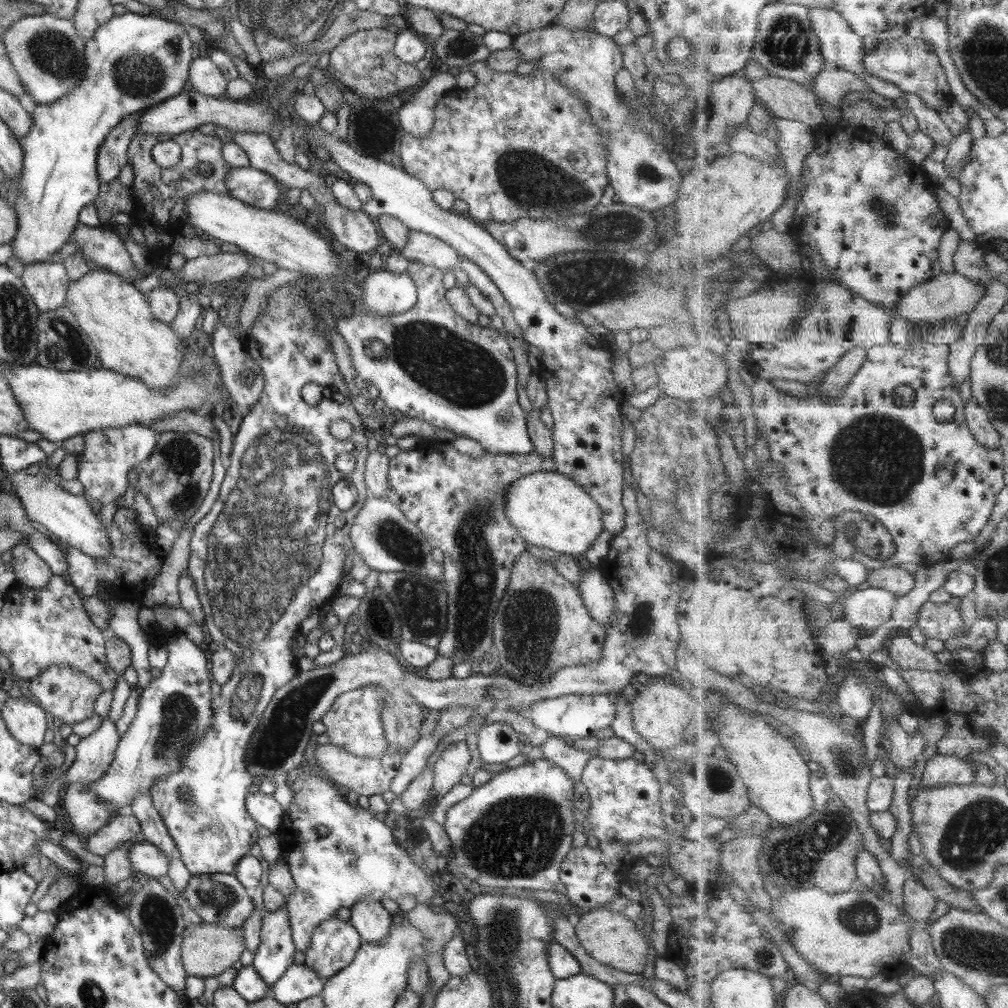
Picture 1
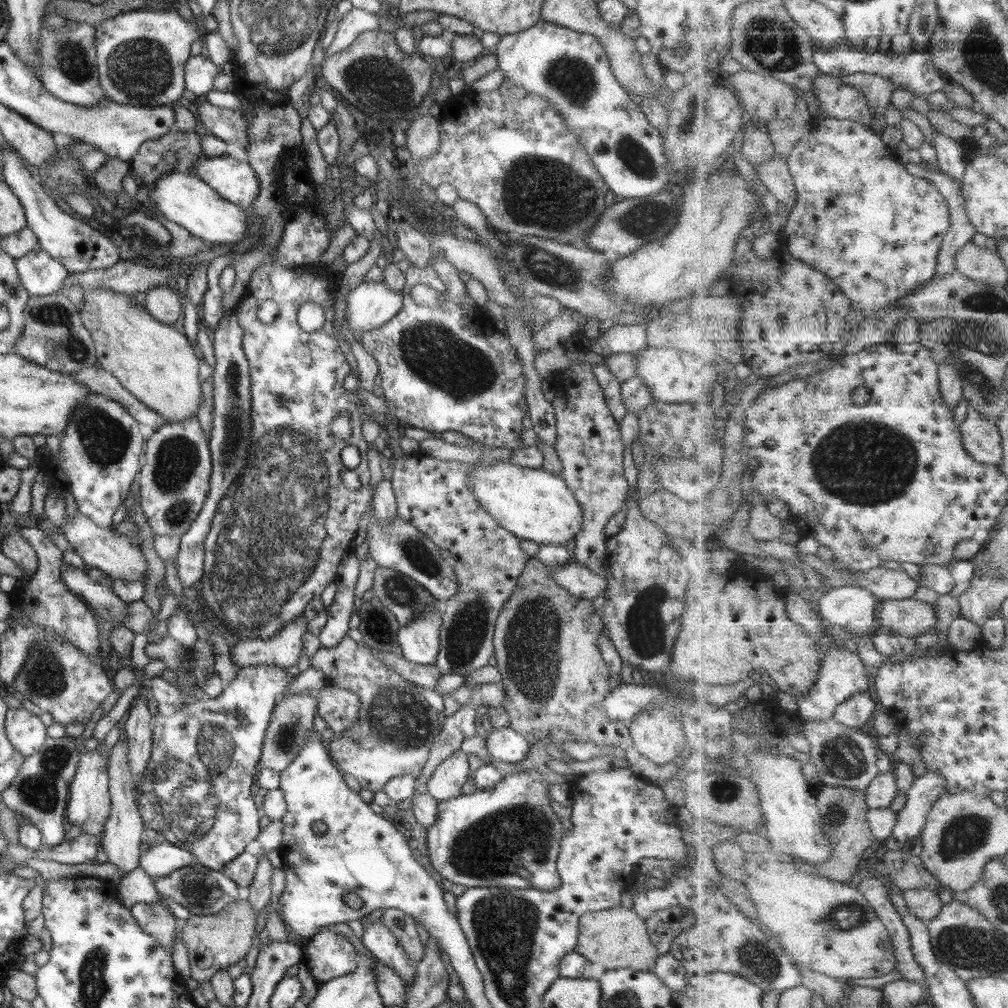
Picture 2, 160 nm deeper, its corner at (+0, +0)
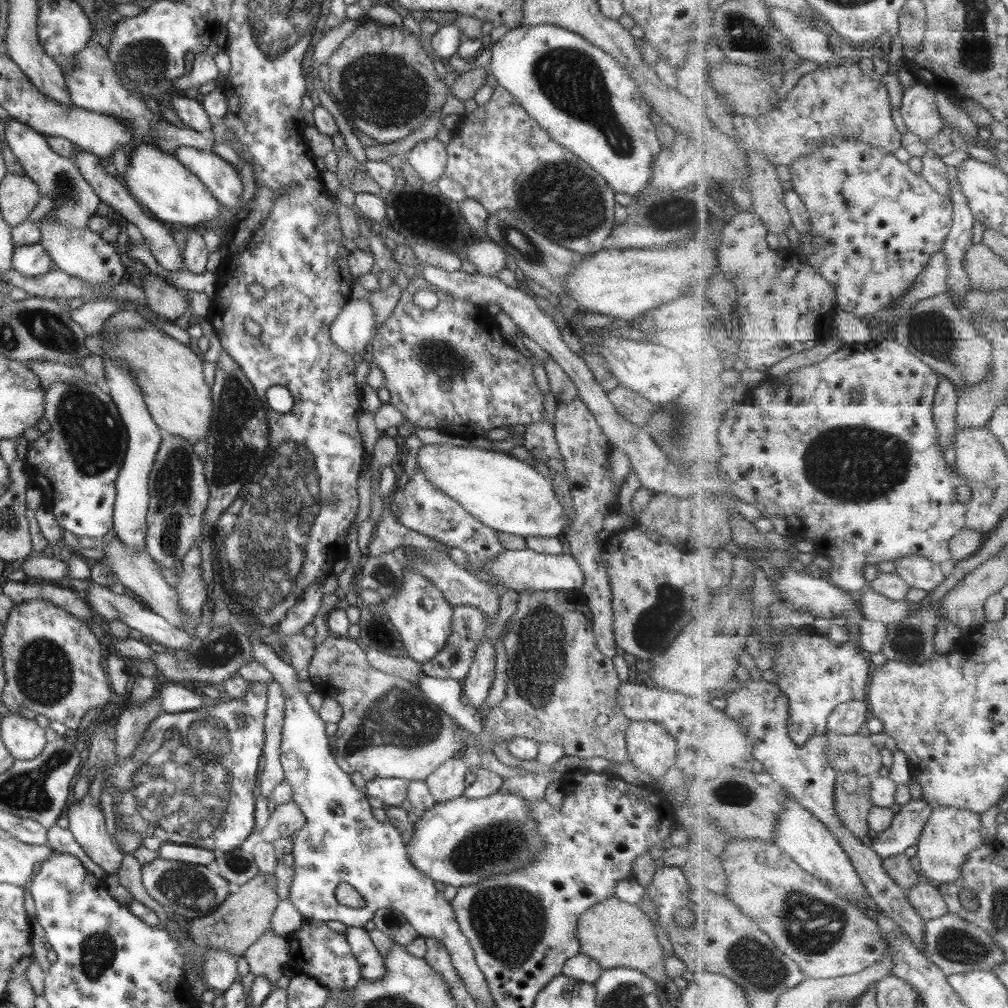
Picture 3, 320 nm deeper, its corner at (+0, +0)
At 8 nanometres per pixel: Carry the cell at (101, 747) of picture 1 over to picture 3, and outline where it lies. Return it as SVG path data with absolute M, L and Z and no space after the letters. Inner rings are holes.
M85 795L81 800L74 800L67 809L68 829L72 832L74 842L85 853L85 856L97 864L104 872L104 876L116 874L122 861L122 852L106 833L103 823L103 813L95 806L95 801Z

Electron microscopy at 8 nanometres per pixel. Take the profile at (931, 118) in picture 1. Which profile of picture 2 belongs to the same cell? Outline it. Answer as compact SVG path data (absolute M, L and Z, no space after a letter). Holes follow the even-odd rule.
M935 132L933 141L938 152L939 170L946 172L946 174L954 178L957 182L961 182L962 186L966 166L968 165L967 158L965 158L965 148L946 134Z

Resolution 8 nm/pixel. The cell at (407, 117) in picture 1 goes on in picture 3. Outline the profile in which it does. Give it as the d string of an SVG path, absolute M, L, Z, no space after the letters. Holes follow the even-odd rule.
M435 137L416 143L405 155L417 177L426 183L435 182L445 172L446 147Z

